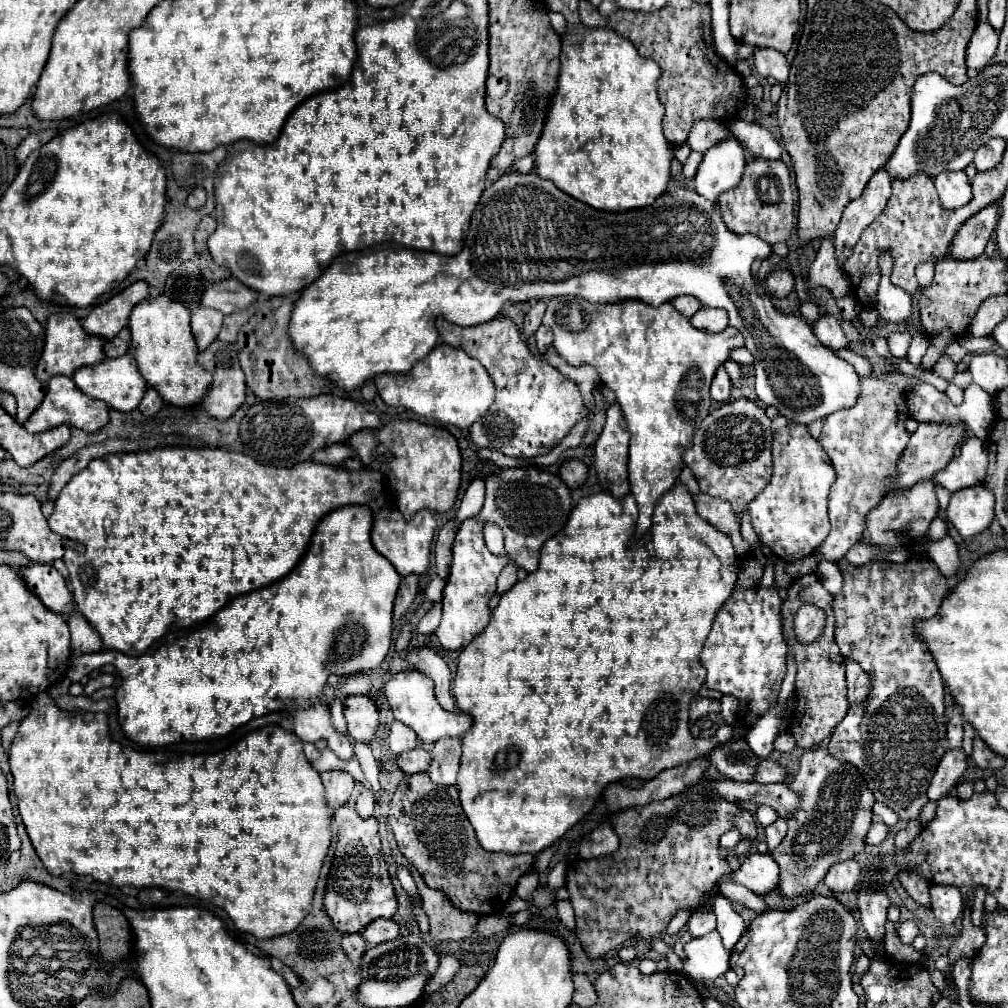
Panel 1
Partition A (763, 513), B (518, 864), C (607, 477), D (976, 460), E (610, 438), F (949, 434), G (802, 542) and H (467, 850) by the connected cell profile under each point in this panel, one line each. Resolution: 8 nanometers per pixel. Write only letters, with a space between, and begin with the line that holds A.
A G
B H
C E
D
F

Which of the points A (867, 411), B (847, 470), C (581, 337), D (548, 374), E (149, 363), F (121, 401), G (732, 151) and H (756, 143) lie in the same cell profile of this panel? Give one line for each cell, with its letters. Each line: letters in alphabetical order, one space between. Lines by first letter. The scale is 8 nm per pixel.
A B
C
D
E
F
G
H

